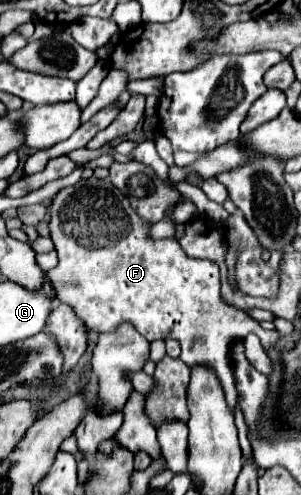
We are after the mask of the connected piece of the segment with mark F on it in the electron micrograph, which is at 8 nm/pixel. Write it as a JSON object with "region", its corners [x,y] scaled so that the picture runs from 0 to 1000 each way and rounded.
{"region":[[[306,356],[306,360],[292,360],[292,364],[266,364],[266,368],[246,372],[246,376],[206,380],[206,384],[179,396],[179,404],[173,404],[173,412],[166,412],[166,448],[159,448],[159,461],[166,461],[166,481],[173,481],[173,489],[179,489],[179,505],[193,509],[193,521],[199,521],[193,537],[173,541],[173,545],[159,549],[159,558],[173,562],[173,570],[179,570],[186,582],[193,582],[193,606],[199,606],[199,610],[239,618],[239,622],[252,626],[252,634],[286,651],[286,659],[292,659],[299,667],[312,667],[312,671],[379,671],[405,651],[432,651],[432,655],[439,655],[472,679],[485,679],[498,691],[505,691],[505,687],[551,687],[558,679],[571,679],[571,683],[591,687],[591,695],[598,695],[598,727],[605,727],[605,731],[618,731],[631,743],[671,735],[671,739],[704,739],[704,747],[718,747],[718,756],[724,756],[724,764],[731,764],[731,772],[738,772],[738,780],[744,780],[751,808],[757,808],[757,816],[777,824],[777,816],[784,816],[777,760],[751,760],[751,739],[738,735],[738,707],[751,707],[751,699],[757,699],[777,683],[817,679],[824,671],[850,671],[857,659],[850,659],[844,651],[831,651],[824,638],[804,642],[804,634],[817,634],[811,626],[777,622],[777,618],[764,618],[764,614],[751,614],[751,610],[738,606],[738,594],[731,594],[731,545],[724,545],[718,529],[625,521],[585,485],[545,485],[545,493],[518,493],[518,489],[492,477],[498,453],[492,453],[478,440],[465,440],[465,436],[452,432],[452,424],[439,424],[425,396],[412,396],[385,376],[372,376],[372,368],[365,368],[359,360],[332,364],[332,360]]]}

